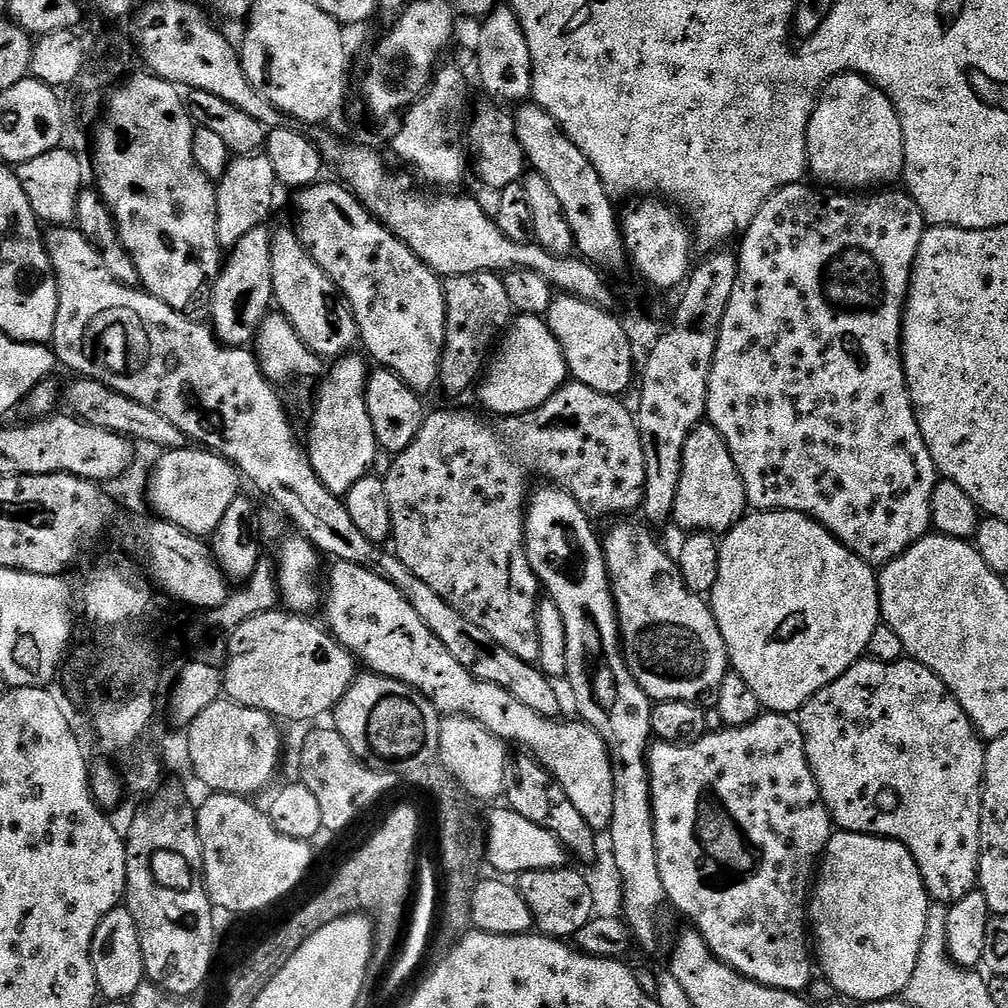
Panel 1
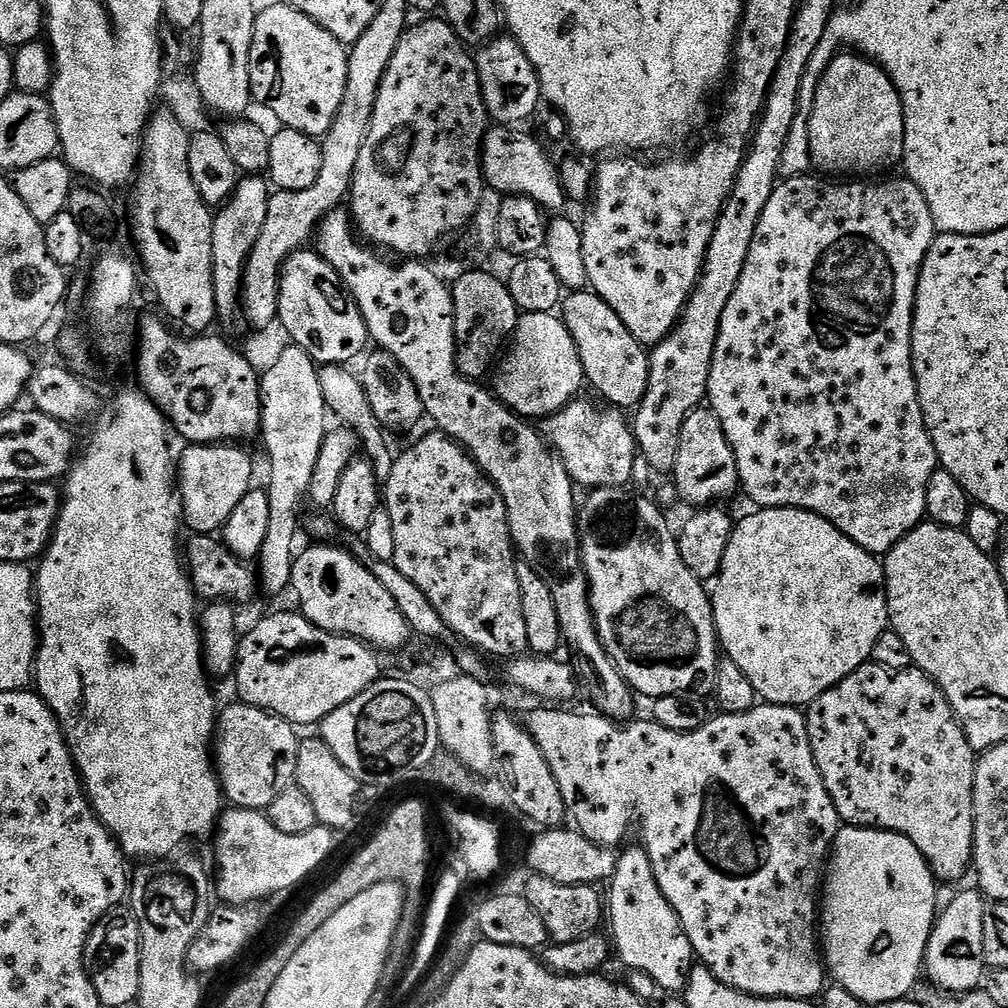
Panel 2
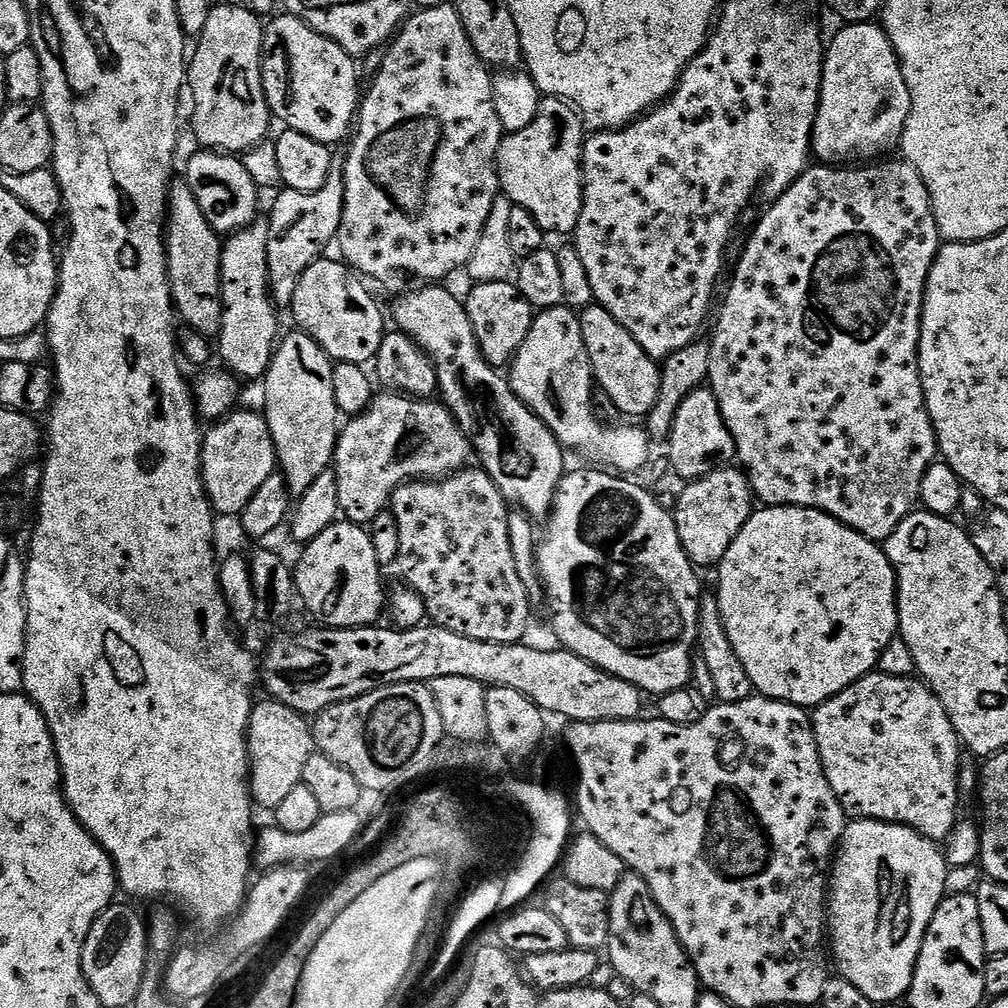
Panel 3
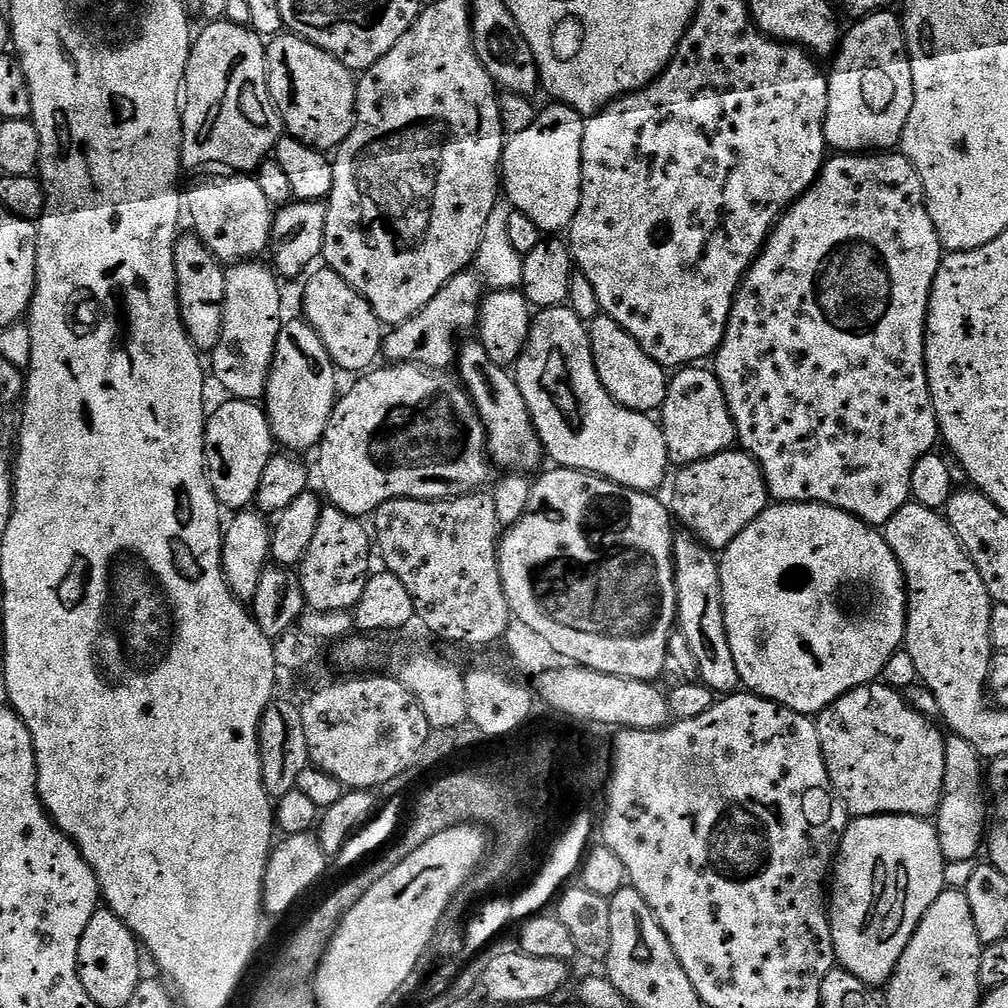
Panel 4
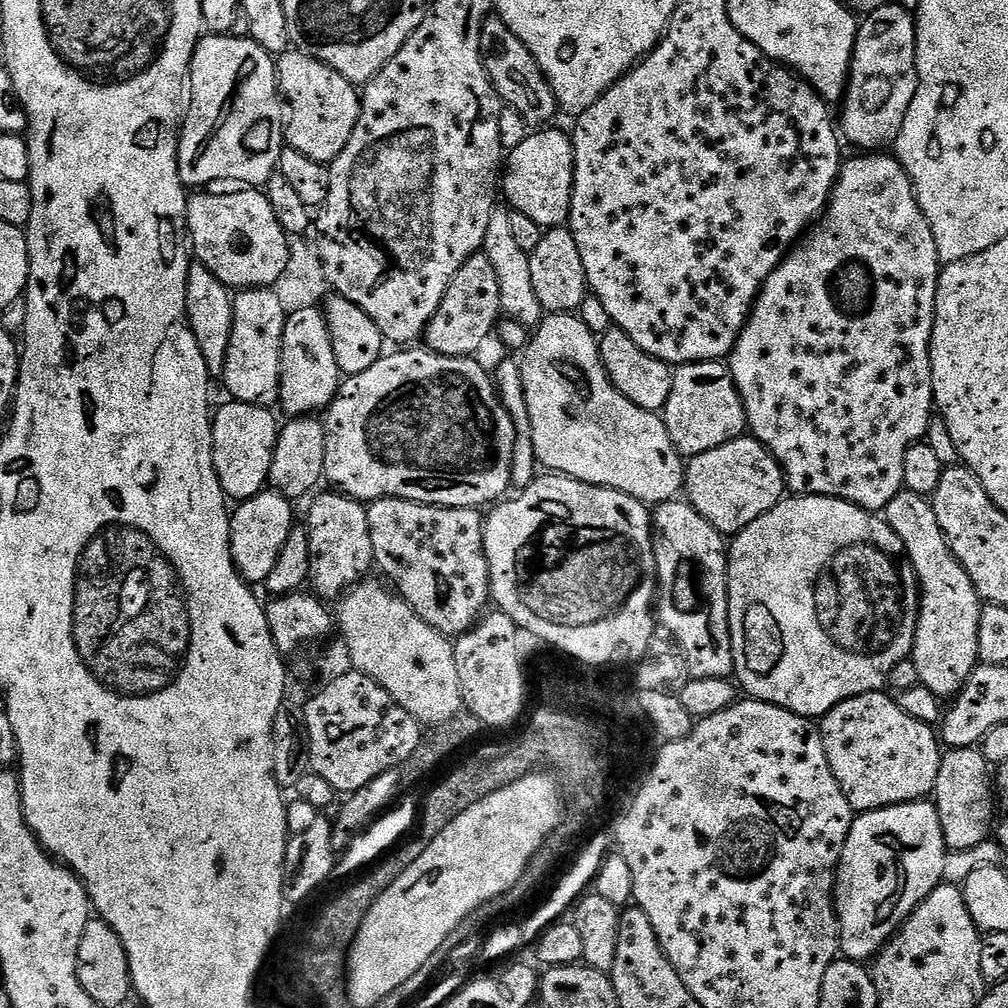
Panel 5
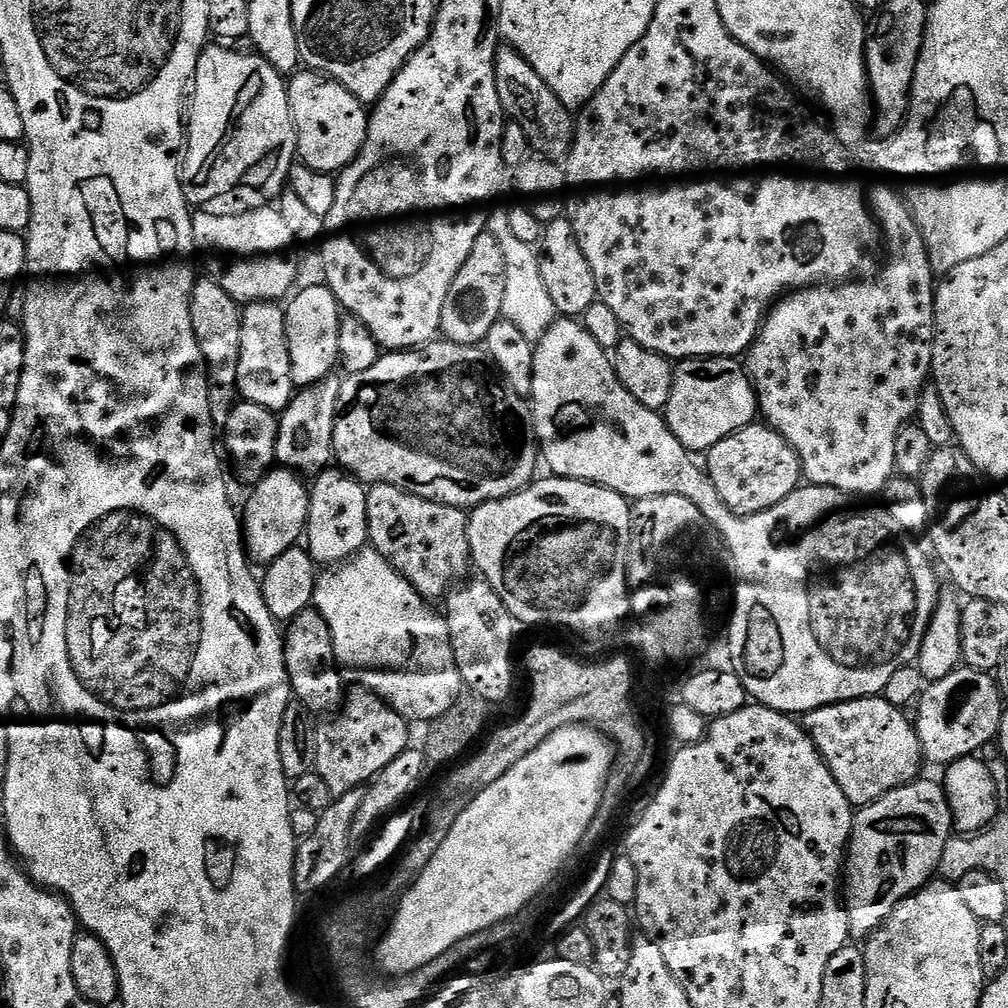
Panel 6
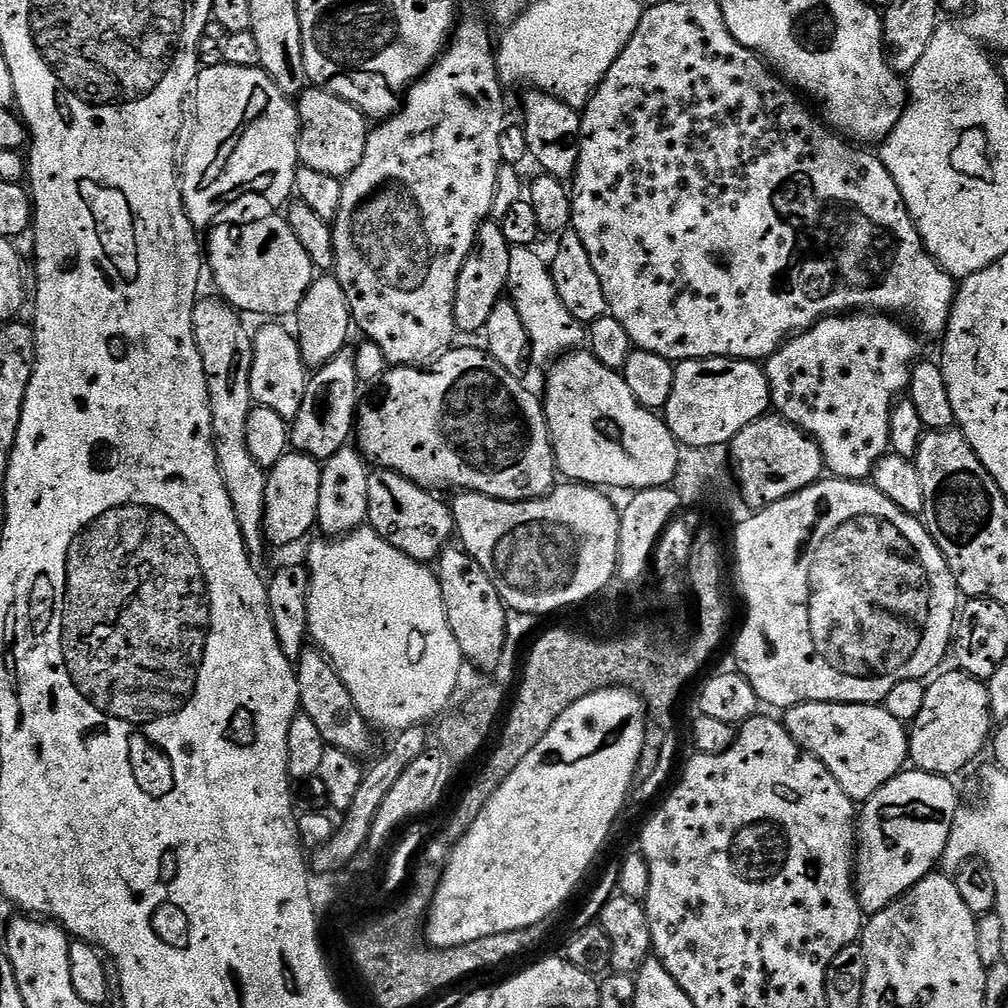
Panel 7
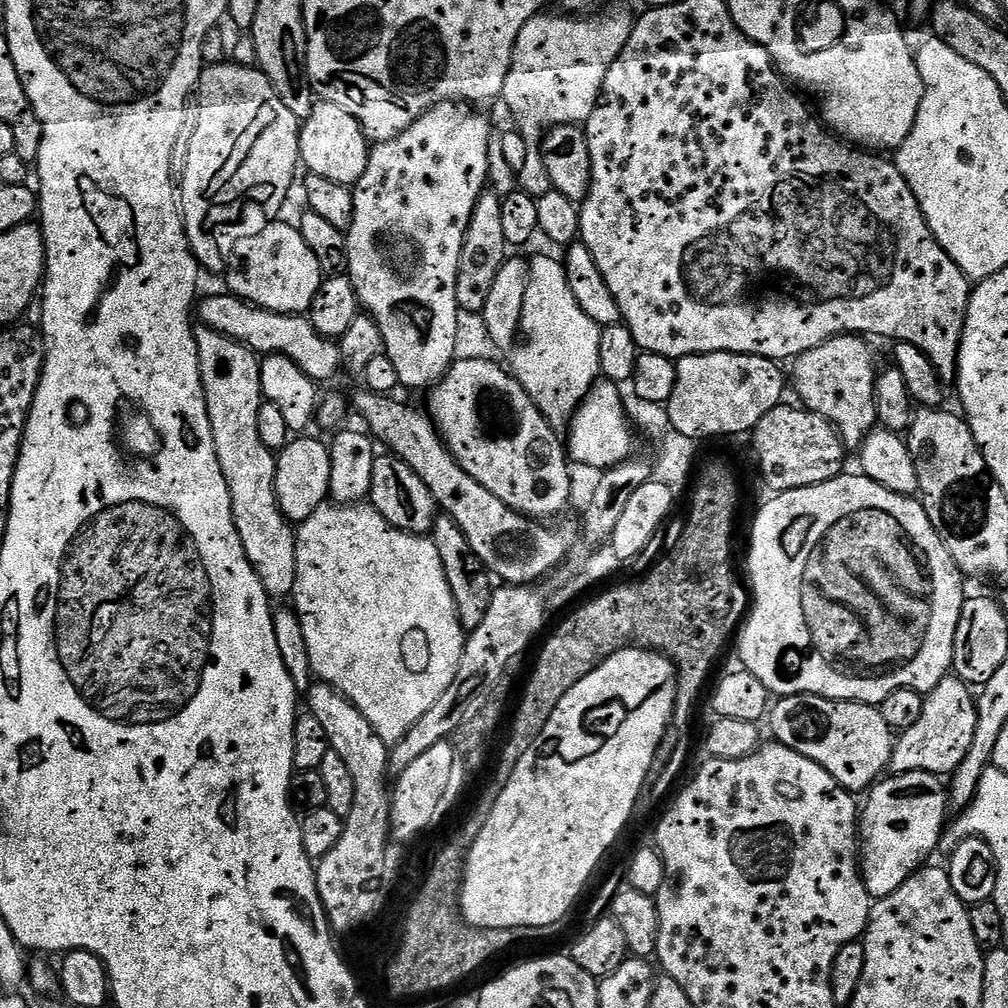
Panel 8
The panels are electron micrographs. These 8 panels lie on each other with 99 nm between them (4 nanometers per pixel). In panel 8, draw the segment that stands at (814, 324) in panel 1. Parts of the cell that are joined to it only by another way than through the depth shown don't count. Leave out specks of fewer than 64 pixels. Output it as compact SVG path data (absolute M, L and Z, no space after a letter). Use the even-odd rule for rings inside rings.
M845 334L843 336L832 336L826 342L806 350L800 356L791 361L790 384L800 395L800 402L808 411L826 418L838 430L845 449L856 450L864 443L864 439L877 427L876 399L876 356L872 353L869 341L860 334Z

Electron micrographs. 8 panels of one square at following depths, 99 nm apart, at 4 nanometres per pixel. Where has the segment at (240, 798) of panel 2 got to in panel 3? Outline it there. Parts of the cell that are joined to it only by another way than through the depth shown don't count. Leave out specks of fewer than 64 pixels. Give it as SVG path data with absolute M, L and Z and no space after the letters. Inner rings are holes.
M274 699L253 703L248 723L248 763L250 787L255 807L274 810L302 783L302 770L314 751L312 724L301 713ZM268 716L268 720L264 720Z

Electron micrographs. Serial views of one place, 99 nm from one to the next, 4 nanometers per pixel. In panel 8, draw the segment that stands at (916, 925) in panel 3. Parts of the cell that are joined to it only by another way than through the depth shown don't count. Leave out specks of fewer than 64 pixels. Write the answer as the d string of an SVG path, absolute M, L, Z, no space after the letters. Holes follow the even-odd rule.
M901 772L873 784L866 799L868 801L862 804L862 811L858 816L858 855L866 890L871 894L873 901L877 901L894 894L894 890L898 890L898 886L902 886L906 878L925 867L927 860L924 859L936 847L941 847L946 821L949 819L950 797L941 777L931 776L929 772Z

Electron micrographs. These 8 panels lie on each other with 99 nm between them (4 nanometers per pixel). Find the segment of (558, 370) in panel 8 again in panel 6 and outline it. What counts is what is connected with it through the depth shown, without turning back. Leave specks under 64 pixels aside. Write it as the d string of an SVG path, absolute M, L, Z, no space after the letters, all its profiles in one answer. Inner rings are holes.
M507 226L495 229L494 235L500 240L502 255L506 258L506 298L502 302L503 319L514 322L522 334L533 342L545 336L558 319L558 313L550 293L546 290L546 282L542 282L541 253L533 245L514 238Z

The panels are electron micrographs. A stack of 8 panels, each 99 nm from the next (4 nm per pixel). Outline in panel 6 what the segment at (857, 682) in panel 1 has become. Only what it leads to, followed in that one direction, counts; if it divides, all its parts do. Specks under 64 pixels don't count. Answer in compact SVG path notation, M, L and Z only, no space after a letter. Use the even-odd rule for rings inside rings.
M883 695L844 700L840 704L827 704L825 708L803 713L804 729L816 743L842 794L846 794L854 806L873 804L921 775L920 763L923 765L926 760L924 750L915 723L904 715Z

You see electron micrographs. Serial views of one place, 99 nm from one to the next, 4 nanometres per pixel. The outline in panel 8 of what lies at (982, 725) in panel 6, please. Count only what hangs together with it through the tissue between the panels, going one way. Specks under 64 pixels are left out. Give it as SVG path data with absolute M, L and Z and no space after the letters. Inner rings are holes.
M945 678L924 696L922 714L914 726L903 729L892 745L893 773L929 772L931 776L947 777L966 758L978 722L976 696L973 689L959 678Z

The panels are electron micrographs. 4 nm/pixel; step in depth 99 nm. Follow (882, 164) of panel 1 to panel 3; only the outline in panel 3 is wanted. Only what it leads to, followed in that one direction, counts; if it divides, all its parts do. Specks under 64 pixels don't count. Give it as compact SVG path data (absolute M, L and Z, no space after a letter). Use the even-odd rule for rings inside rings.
M869 22L844 24L841 29L826 44L820 105L812 131L812 156L824 166L876 162L895 153L912 105L900 59L883 27Z

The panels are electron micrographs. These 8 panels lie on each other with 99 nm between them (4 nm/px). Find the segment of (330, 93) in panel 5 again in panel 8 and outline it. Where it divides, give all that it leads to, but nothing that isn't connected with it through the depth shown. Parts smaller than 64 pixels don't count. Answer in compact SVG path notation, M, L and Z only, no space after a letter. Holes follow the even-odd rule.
M317 99L313 103L310 114L300 125L300 158L311 175L354 186L366 170L369 151L370 141L354 114L346 114L346 110L334 106L334 102Z

